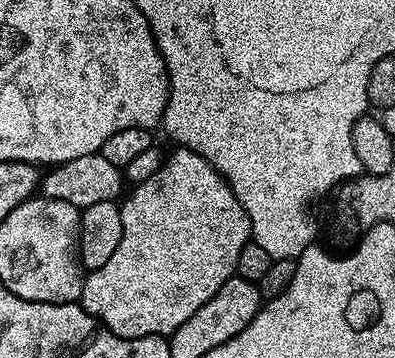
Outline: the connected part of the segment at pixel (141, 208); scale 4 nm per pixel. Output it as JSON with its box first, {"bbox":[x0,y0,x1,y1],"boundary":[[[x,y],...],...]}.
{"bbox":[79,147,251,337],"boundary":[[[180,147],[174,148],[174,150],[170,157],[168,154],[162,160],[159,171],[155,171],[155,175],[151,175],[151,179],[136,182],[132,186],[133,194],[129,198],[126,196],[120,202],[123,215],[123,239],[119,239],[119,247],[115,247],[111,259],[107,259],[107,263],[103,263],[103,267],[88,270],[81,282],[81,300],[79,302],[81,308],[86,309],[89,316],[100,321],[106,329],[110,329],[112,333],[120,337],[165,337],[173,334],[179,327],[183,327],[183,323],[187,323],[187,319],[191,319],[191,315],[195,315],[195,311],[199,311],[199,307],[203,307],[203,303],[207,303],[207,299],[211,299],[211,295],[215,295],[215,291],[219,291],[219,287],[223,287],[223,283],[227,283],[227,279],[235,276],[239,255],[242,254],[243,247],[250,244],[251,241],[251,222],[249,222],[247,211],[243,211],[239,199],[235,199],[225,178],[216,173],[195,151]]]}

